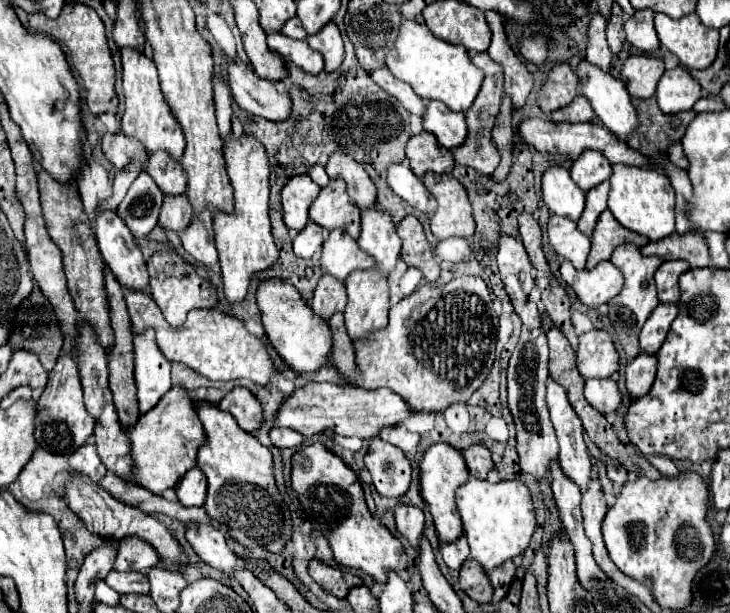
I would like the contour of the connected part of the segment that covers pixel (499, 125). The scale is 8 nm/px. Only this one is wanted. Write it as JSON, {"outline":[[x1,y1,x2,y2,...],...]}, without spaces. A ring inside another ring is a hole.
{"outline":[[508,96,502,98,502,106,496,118,496,124,492,128,492,140,500,152,500,164,496,172,492,174,494,180,504,180,512,166,512,124,510,124,510,114,512,114,512,100]]}

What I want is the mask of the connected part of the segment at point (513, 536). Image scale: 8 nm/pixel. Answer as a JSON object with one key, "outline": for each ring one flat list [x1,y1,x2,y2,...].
{"outline":[[468,478,468,482,456,490,456,506,462,516,464,536,468,538,470,558,474,558,486,572,518,554,524,554,528,548,536,528,536,518,530,492,520,480,492,484,488,480]]}

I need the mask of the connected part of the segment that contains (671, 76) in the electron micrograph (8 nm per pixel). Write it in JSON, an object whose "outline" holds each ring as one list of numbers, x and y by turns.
{"outline":[[686,68,666,70,656,86,656,102,664,114,678,114,692,110,694,102,702,96,700,84]]}

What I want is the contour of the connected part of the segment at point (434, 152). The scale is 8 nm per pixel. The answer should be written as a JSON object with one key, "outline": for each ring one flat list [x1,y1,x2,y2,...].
{"outline":[[420,132,408,140,406,156,410,160,412,172,422,178,426,172,446,174,454,168,454,158,448,148,438,144,434,134]]}

